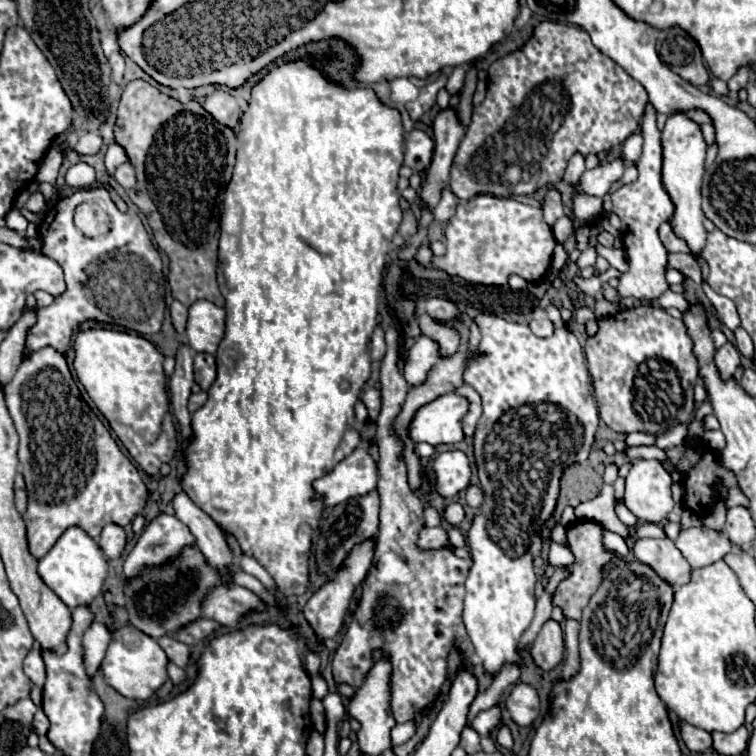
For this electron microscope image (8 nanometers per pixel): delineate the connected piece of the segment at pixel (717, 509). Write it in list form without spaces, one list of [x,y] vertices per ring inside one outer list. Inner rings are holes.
[[[723,501],[715,504],[711,513],[704,518],[703,523],[708,528],[721,531],[726,521],[727,509]]]

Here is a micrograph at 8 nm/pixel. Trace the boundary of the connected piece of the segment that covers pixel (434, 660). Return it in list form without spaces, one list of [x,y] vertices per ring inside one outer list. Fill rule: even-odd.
[[[390,324],[388,330],[386,330],[386,346],[388,346],[388,348],[386,348],[386,354],[384,354],[382,366],[380,366],[382,410],[380,410],[380,416],[378,416],[378,420],[376,420],[376,424],[378,424],[378,428],[380,428],[380,440],[378,440],[380,462],[378,462],[378,488],[376,488],[378,494],[380,494],[380,532],[378,532],[378,540],[376,540],[376,552],[374,552],[374,560],[372,560],[372,570],[368,572],[368,576],[366,576],[366,580],[364,580],[364,586],[362,586],[364,592],[362,592],[360,604],[358,604],[358,608],[356,608],[356,612],[354,612],[354,620],[352,620],[352,624],[348,626],[348,632],[346,632],[346,636],[344,636],[344,640],[342,640],[342,644],[340,644],[340,648],[336,650],[336,656],[334,656],[334,660],[332,660],[332,670],[334,670],[334,680],[336,680],[336,682],[346,682],[346,684],[350,684],[352,688],[358,688],[358,686],[360,686],[360,680],[364,680],[364,672],[368,672],[368,668],[372,666],[372,658],[370,658],[372,648],[384,648],[384,652],[388,652],[388,658],[392,660],[392,712],[394,712],[396,722],[402,724],[402,722],[408,722],[408,720],[412,718],[412,708],[426,708],[426,706],[436,698],[440,686],[442,686],[444,680],[446,680],[446,656],[456,650],[456,648],[452,648],[452,640],[460,640],[460,648],[464,648],[464,652],[468,652],[470,656],[474,654],[474,648],[472,648],[472,644],[468,642],[468,634],[464,632],[464,624],[462,624],[464,580],[466,580],[466,576],[468,576],[470,560],[456,558],[456,556],[454,556],[450,550],[446,550],[446,548],[444,548],[444,552],[440,552],[440,550],[420,550],[420,548],[416,546],[418,532],[420,532],[422,526],[424,526],[424,520],[422,520],[422,504],[420,504],[420,500],[412,494],[412,490],[410,490],[410,486],[408,486],[406,466],[404,466],[404,462],[402,462],[402,442],[400,442],[396,436],[392,436],[392,428],[390,428],[390,426],[392,426],[392,420],[394,420],[394,416],[396,416],[396,412],[400,412],[400,404],[404,404],[404,396],[406,396],[406,390],[408,390],[408,382],[404,380],[404,376],[400,374],[400,368],[398,368],[398,364],[400,364],[400,340],[398,340],[398,330],[396,330],[394,324]]]

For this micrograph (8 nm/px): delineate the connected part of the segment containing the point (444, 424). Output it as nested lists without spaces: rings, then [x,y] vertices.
[[[444,394],[428,404],[424,404],[412,418],[408,426],[408,436],[414,444],[428,442],[438,444],[456,444],[464,440],[460,420],[468,410],[468,402],[456,394]]]

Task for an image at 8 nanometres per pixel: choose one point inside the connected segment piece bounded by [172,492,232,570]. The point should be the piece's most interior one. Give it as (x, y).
(211, 542)

